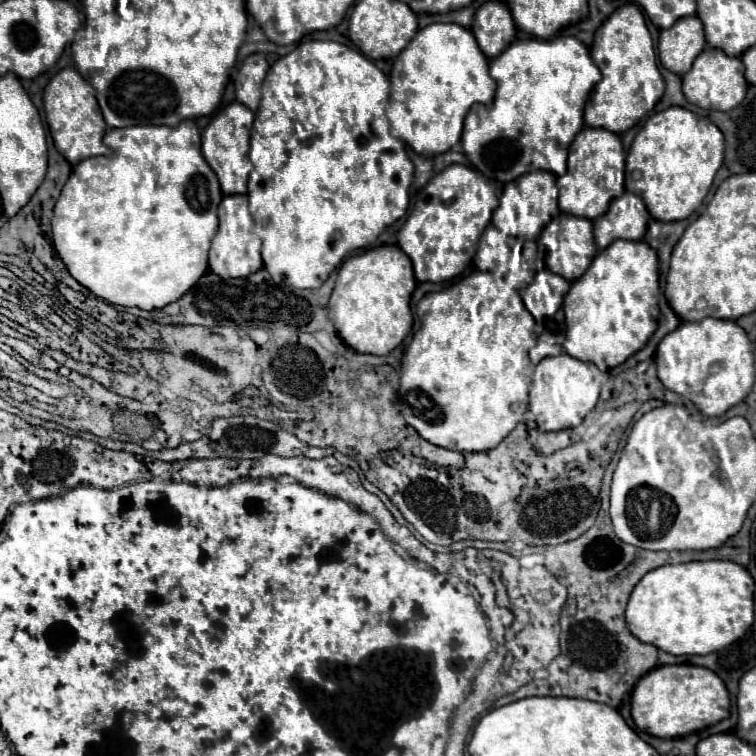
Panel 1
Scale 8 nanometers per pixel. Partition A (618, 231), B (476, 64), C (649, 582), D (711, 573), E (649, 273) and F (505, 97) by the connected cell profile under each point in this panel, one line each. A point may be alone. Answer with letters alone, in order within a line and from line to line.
A
B
C D
E
F

